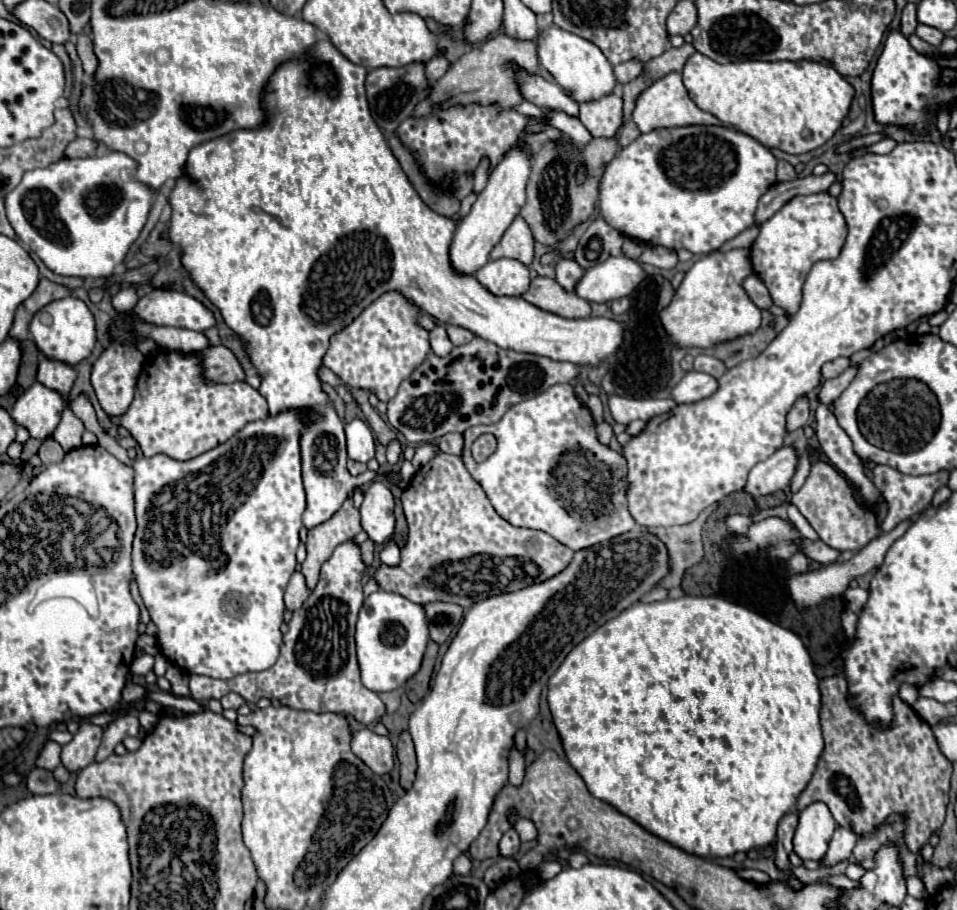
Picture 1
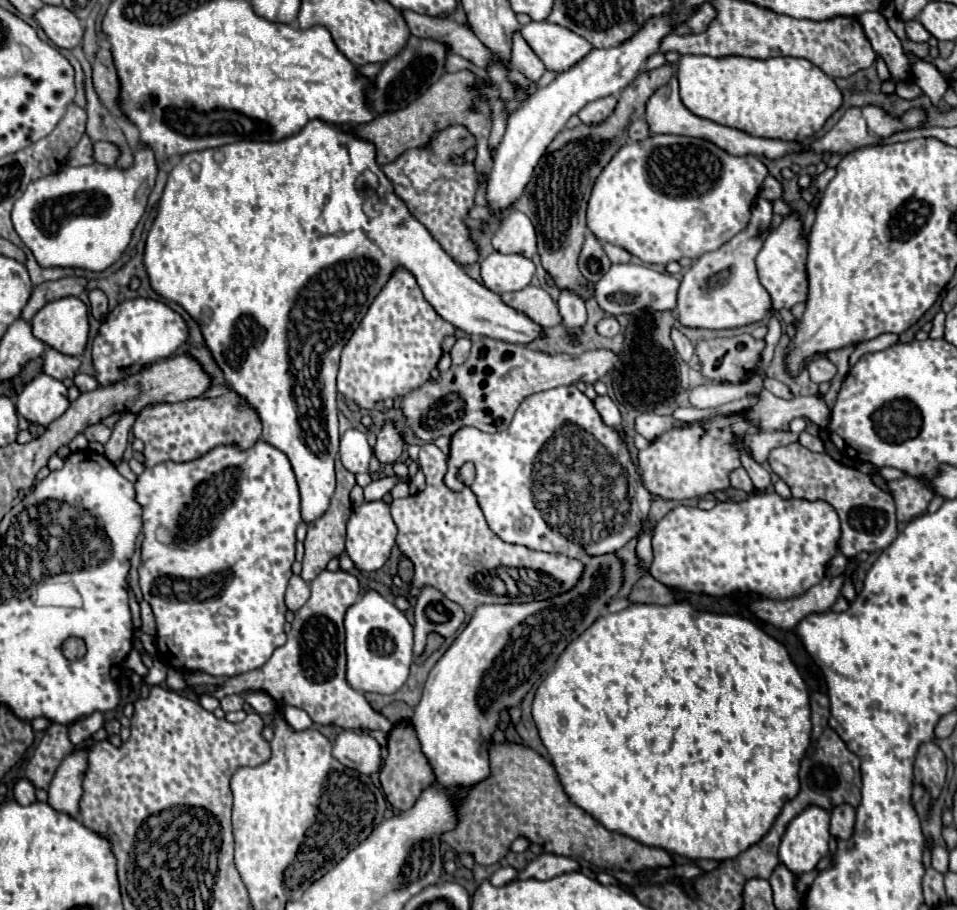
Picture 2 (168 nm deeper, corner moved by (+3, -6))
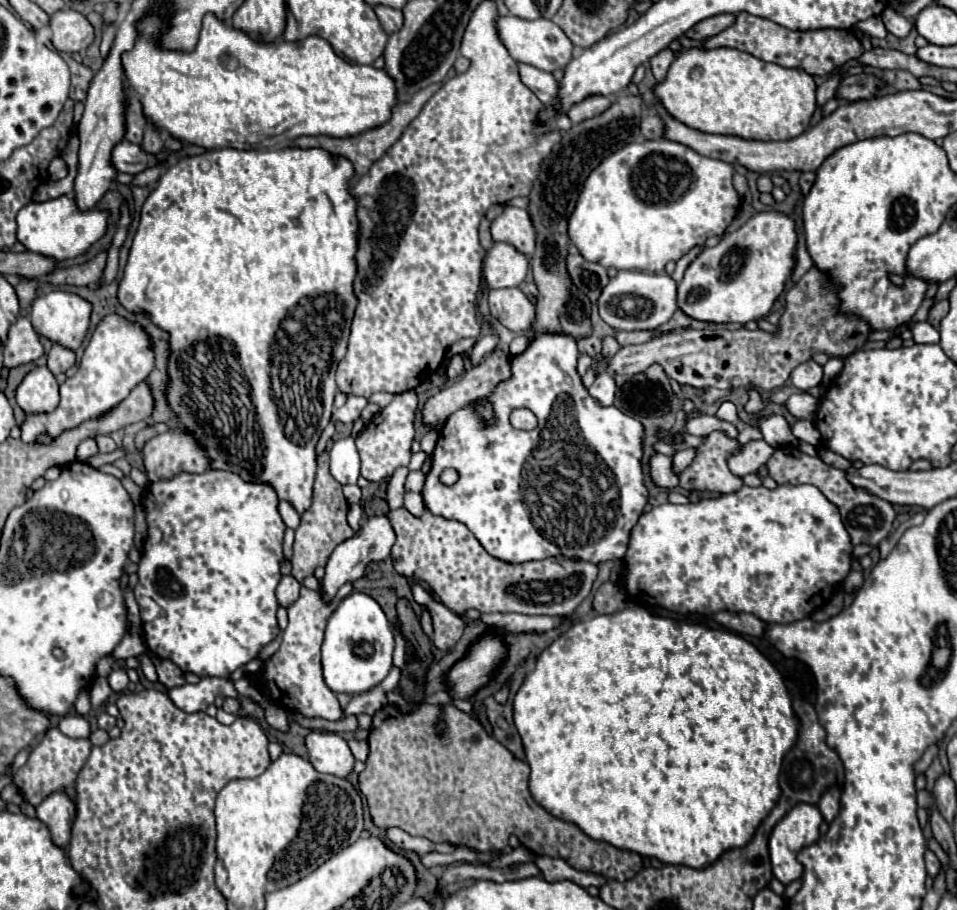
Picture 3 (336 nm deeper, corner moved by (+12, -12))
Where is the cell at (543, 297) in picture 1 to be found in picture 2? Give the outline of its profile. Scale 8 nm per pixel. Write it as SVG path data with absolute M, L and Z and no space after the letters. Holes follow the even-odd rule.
M529 284L527 288L523 288L519 292L503 294L501 300L511 308L519 308L519 312L523 312L525 316L531 316L531 320L535 320L535 324L539 324L543 328L561 324L559 308L549 298L549 294L539 286Z

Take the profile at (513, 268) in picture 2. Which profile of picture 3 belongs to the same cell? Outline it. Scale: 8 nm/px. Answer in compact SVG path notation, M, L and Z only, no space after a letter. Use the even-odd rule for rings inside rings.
M496 242L484 258L482 274L490 290L514 288L524 282L528 274L528 260L526 256L518 254L518 250L514 250L512 246L506 246L504 242Z

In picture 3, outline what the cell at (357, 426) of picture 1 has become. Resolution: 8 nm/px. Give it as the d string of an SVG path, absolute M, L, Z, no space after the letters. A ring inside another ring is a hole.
M340 438L330 450L330 472L340 484L356 484L360 476L360 458L354 438Z

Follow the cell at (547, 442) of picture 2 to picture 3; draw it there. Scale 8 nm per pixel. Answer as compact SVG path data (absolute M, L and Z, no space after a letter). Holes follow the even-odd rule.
M558 332L542 334L524 354L514 356L512 378L502 382L490 396L496 412L496 426L482 428L472 410L458 410L440 432L422 498L432 514L466 524L486 552L498 560L512 564L550 556L586 560L592 564L620 560L628 550L630 532L648 502L640 464L642 424L614 406L598 406L582 386L576 362L578 346L572 336ZM514 408L528 408L534 412L538 426L534 430L514 430L508 420ZM444 468L458 470L460 478L454 486L444 486L438 480Z

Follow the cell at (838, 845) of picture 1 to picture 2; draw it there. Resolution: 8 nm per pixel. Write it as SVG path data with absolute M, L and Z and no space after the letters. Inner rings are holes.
M839 804L831 810L831 834L835 838L849 838L853 834L855 808L849 804Z

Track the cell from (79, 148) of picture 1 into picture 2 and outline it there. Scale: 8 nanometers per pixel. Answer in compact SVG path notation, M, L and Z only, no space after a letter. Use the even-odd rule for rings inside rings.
M95 142L95 162L105 164L105 166L115 166L119 158L119 146L111 142Z

